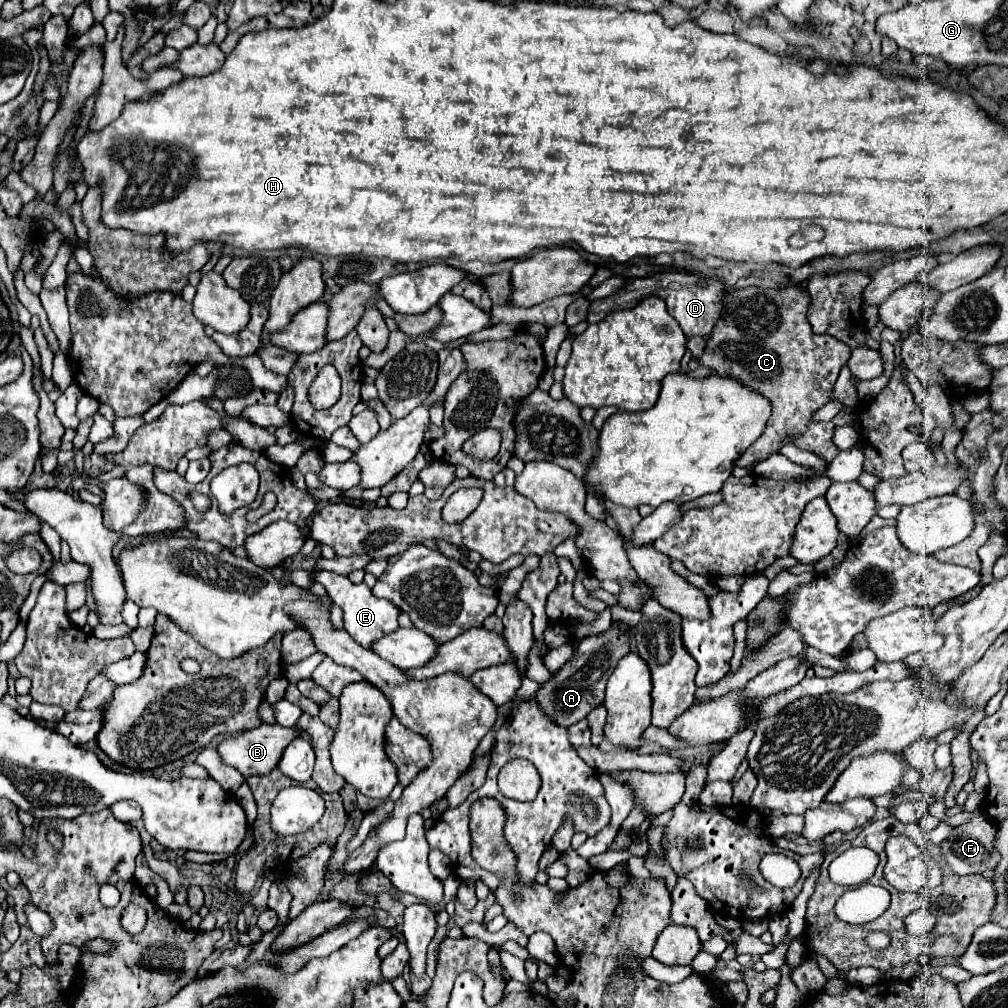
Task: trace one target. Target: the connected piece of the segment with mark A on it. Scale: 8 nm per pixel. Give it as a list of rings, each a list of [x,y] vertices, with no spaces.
[[[613,622],[605,634],[587,638],[577,646],[571,660],[557,672],[553,672],[553,678],[535,692],[533,700],[543,708],[543,712],[551,718],[551,722],[555,722],[557,726],[571,726],[583,720],[595,706],[603,704],[605,684],[613,674],[613,670],[617,668],[617,662],[629,652],[627,640],[629,632],[621,634],[617,624]]]

